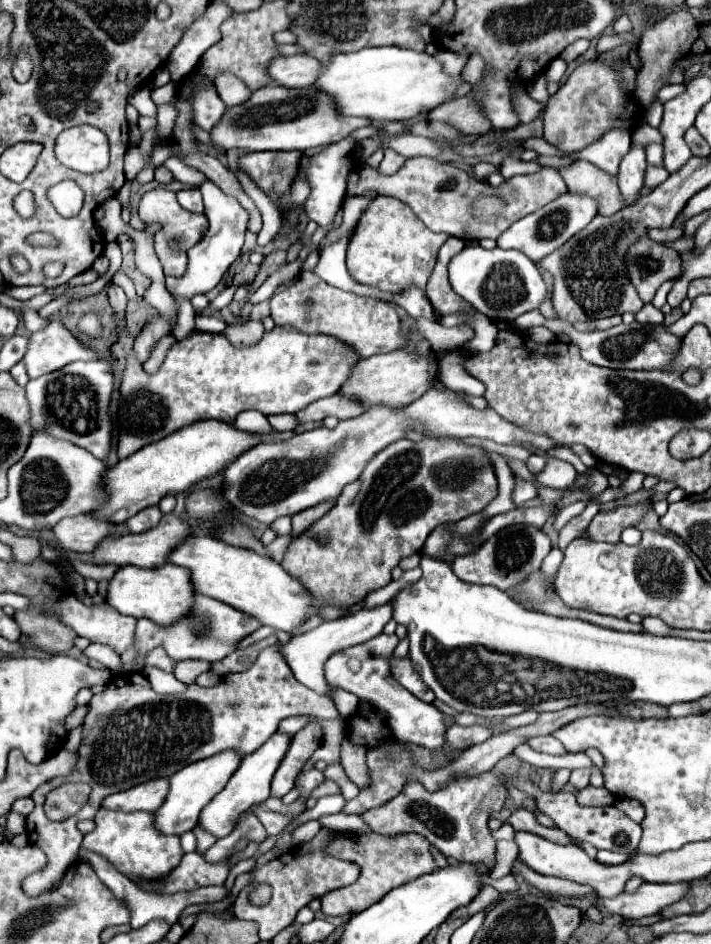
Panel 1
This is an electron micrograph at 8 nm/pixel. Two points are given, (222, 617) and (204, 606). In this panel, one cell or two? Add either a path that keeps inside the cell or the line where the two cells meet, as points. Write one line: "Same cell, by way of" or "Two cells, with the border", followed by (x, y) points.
Same cell, by way of (214, 608)

